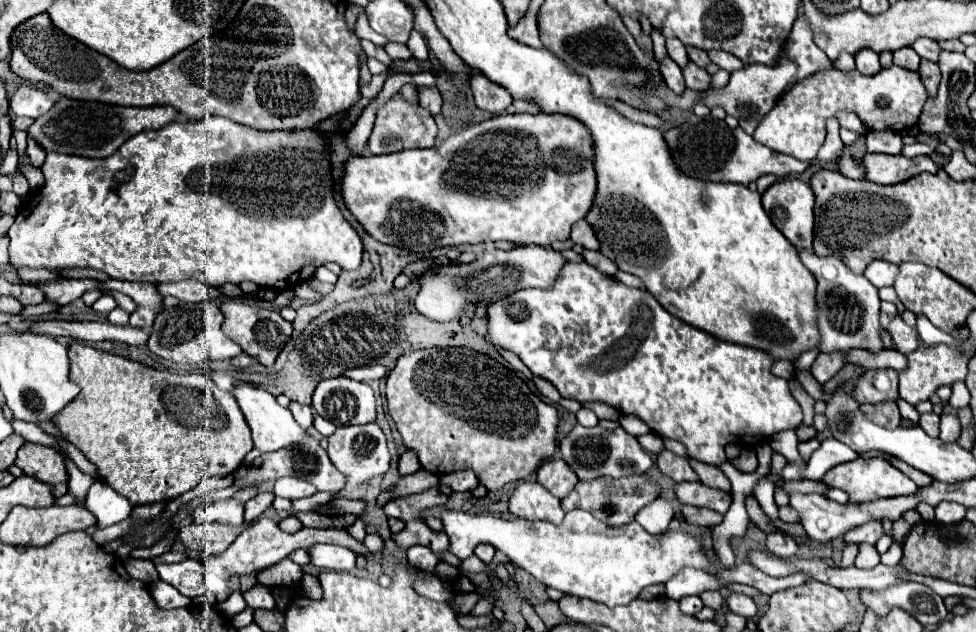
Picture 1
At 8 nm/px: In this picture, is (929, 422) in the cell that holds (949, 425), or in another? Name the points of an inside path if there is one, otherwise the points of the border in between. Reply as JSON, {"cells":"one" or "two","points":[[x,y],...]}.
{"cells":"two","points":[[938,438],[940,417]]}

